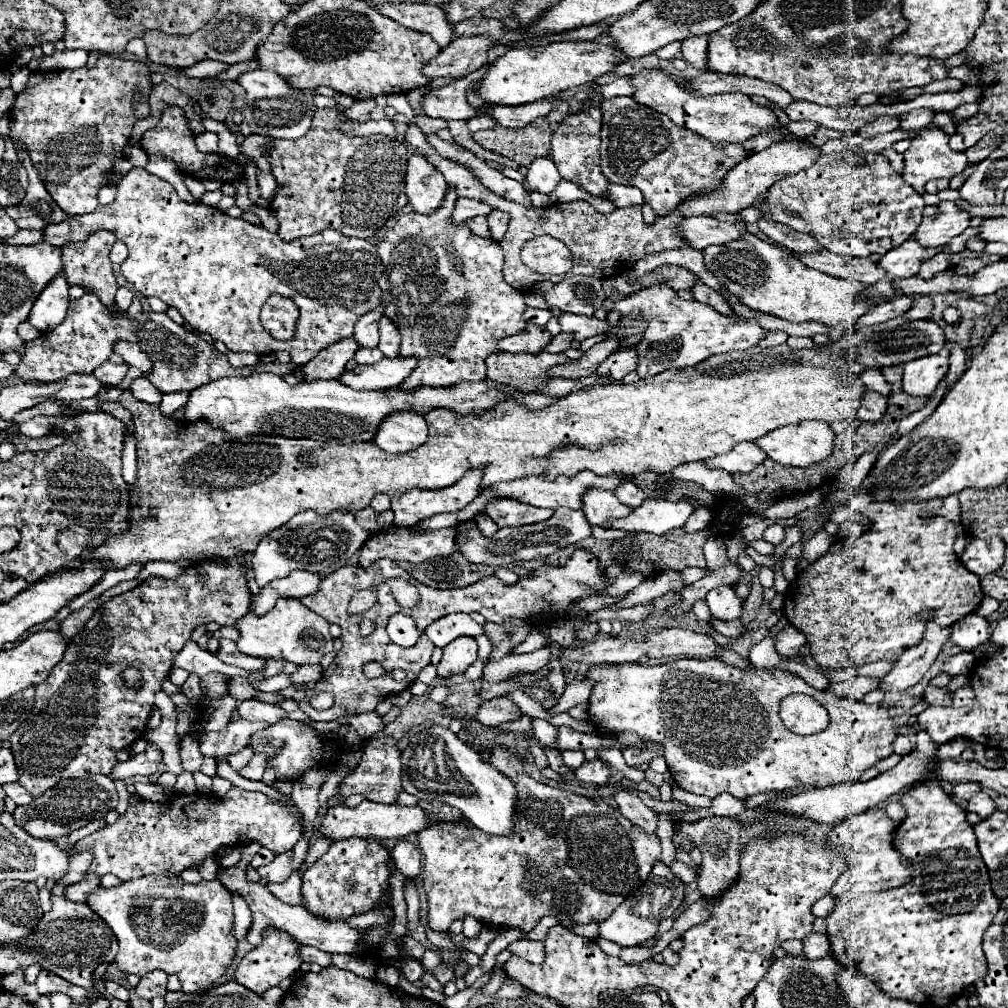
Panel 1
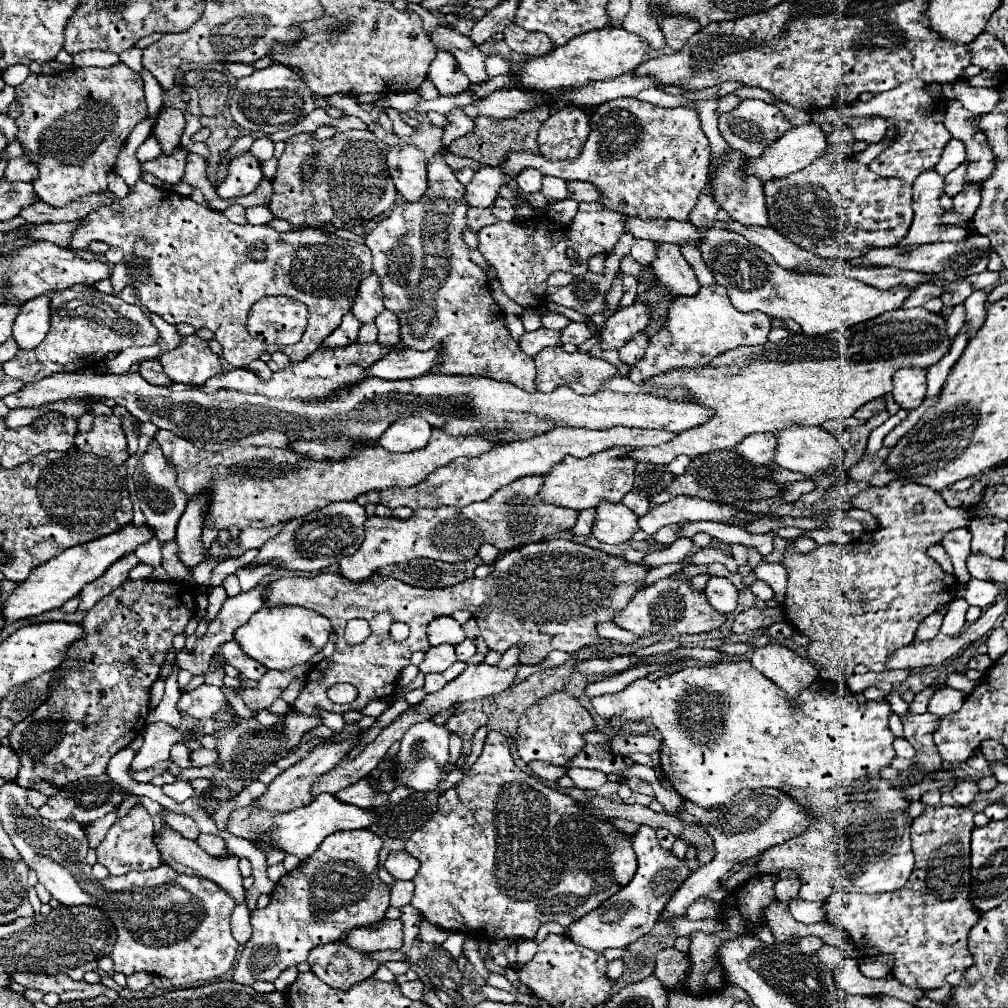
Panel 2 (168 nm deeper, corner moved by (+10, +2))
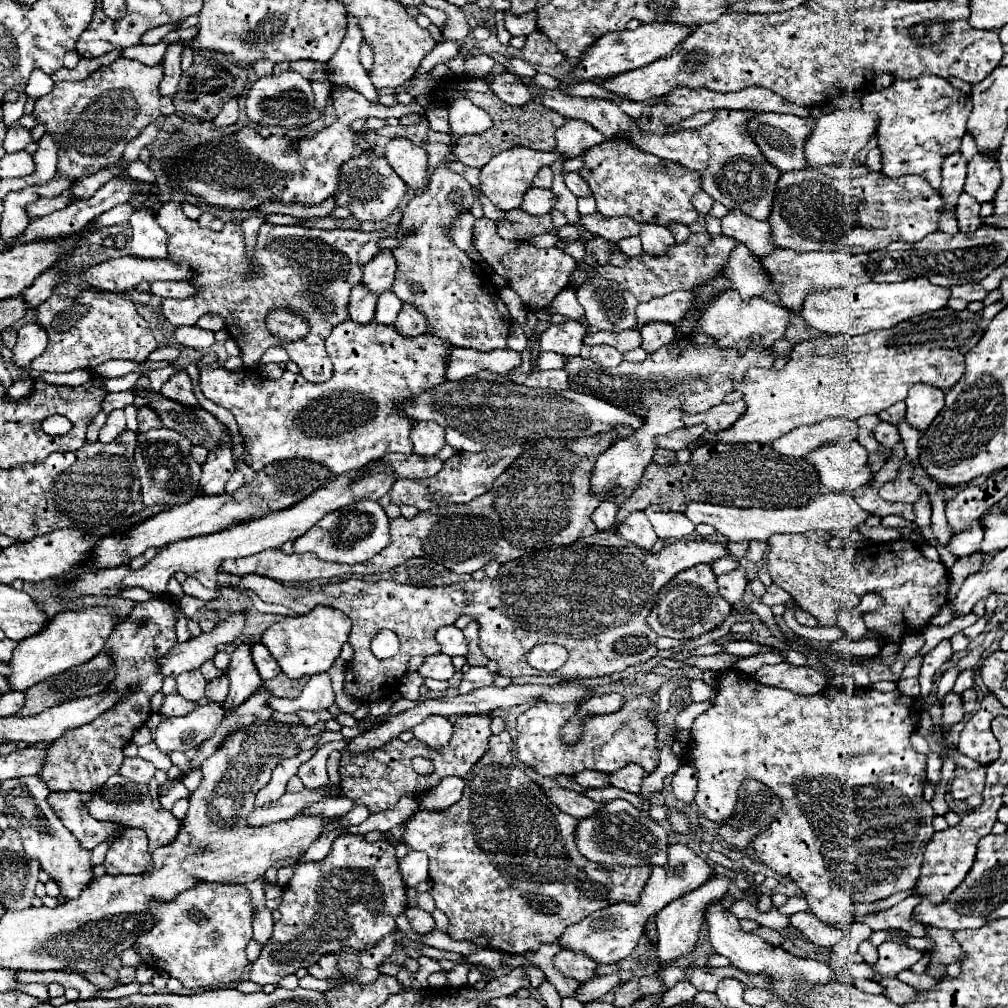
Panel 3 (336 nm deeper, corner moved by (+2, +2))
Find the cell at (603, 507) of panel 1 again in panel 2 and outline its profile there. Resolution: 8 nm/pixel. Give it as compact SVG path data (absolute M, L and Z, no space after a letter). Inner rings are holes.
M600 501L596 507L596 521L592 527L592 537L602 543L622 543L632 537L638 529L638 517L632 509L622 503Z

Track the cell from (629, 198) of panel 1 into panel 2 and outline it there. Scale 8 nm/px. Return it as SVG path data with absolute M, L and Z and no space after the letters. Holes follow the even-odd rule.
M572 181L568 183L568 193L570 193L570 199L574 201L602 201L602 193L588 181Z

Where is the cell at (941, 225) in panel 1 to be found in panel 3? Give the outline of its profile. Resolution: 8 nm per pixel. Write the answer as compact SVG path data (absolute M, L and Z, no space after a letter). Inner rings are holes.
M976 153L968 163L968 177L964 191L972 195L978 203L992 201L996 189L1002 183L1000 167L996 165L996 153Z

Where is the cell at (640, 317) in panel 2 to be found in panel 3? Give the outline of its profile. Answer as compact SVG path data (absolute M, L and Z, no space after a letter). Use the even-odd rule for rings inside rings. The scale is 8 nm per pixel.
M674 291L664 297L656 297L646 303L638 303L636 317L640 325L648 321L678 323L694 307L694 301L696 301L694 291Z

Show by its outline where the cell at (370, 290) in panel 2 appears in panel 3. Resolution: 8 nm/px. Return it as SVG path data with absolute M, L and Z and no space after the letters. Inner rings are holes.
M380 249L378 255L364 267L364 285L374 291L382 293L392 287L394 283L394 273L396 273L396 259L392 257L390 249Z

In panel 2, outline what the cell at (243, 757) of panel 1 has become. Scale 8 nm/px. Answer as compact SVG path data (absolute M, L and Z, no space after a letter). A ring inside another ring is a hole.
M202 749L202 751L194 751L192 753L192 765L194 767L204 767L204 765L210 765L214 763L218 757L216 749Z

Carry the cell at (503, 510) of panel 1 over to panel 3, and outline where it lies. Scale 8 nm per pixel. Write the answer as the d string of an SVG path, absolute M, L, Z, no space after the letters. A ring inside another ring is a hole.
M620 425L620 429L612 429L612 433L600 433L584 439L540 439L534 443L534 447L524 455L518 457L492 485L492 489L474 501L466 505L442 505L442 507L432 507L430 511L418 513L414 519L404 519L396 517L390 519L390 543L386 549L382 549L376 557L362 565L338 565L338 563L324 563L316 555L286 555L282 549L266 549L262 553L236 559L236 561L224 561L220 565L228 573L236 573L240 577L256 573L264 575L282 583L306 583L306 581L316 581L316 579L344 579L352 575L374 575L382 571L390 571L394 565L404 563L410 557L428 557L434 559L436 563L448 567L450 571L464 575L464 573L474 573L482 569L488 561L502 561L508 563L512 559L518 559L520 555L536 549L544 549L550 545L570 545L580 537L594 535L596 527L592 521L594 509L608 497L608 495L620 495L620 489L610 489L604 493L592 493L590 487L590 475L592 475L592 463L596 457L606 451L610 445L616 441L634 435L636 429L628 429L628 425ZM560 445L568 445L572 453L560 451Z

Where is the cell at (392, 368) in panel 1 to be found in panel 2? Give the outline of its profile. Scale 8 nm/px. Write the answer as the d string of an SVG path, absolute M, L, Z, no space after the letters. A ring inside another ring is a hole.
M392 349L388 357L370 365L368 377L378 379L414 379L428 373L440 361L438 351L416 351L416 349Z

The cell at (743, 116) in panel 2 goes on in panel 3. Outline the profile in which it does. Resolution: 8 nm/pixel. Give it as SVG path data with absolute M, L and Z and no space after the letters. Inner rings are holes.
M760 113L756 119L748 123L748 131L756 139L758 147L762 149L766 159L772 161L772 165L778 167L780 171L796 171L808 167L804 161L804 145L812 129L814 129L812 117L798 117L784 113Z

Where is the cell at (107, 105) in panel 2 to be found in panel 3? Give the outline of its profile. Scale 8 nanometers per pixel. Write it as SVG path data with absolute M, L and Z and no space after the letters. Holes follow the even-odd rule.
M120 57L112 65L102 67L96 73L92 73L88 79L76 81L76 83L68 83L68 81L56 83L48 95L40 97L36 101L34 115L36 115L38 123L46 125L46 129L54 135L54 139L60 147L58 175L70 177L70 179L82 179L82 177L88 177L88 175L120 161L124 155L124 147L132 141L132 137L138 137L140 129L144 129L144 125L150 125L152 121L156 121L160 117L158 85L162 81L162 75L164 75L162 65L148 67L140 61Z

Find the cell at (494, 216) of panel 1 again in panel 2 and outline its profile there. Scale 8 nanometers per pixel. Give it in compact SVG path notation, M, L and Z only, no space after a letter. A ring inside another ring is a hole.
M498 199L490 209L498 221L512 221L514 219L514 207L508 199Z

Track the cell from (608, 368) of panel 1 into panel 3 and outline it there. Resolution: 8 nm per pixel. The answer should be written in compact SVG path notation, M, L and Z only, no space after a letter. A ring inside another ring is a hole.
M652 321L648 325L644 325L644 329L640 329L642 333L642 347L650 353L658 351L660 347L668 345L674 341L676 337L676 329L674 325L668 325L668 323L662 323L662 321Z

